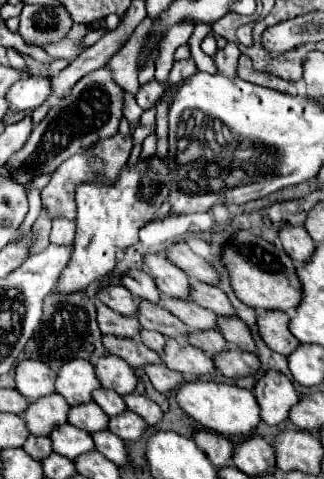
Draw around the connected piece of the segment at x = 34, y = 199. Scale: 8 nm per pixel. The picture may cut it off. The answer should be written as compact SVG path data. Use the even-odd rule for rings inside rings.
M31 188L31 190L27 192L27 198L29 198L29 214L27 214L27 218L25 218L23 226L19 228L19 236L21 236L23 232L31 230L31 226L35 224L35 220L37 220L37 216L39 216L39 212L41 212L41 196L39 196L39 194L41 194L41 192L39 192L37 188Z

